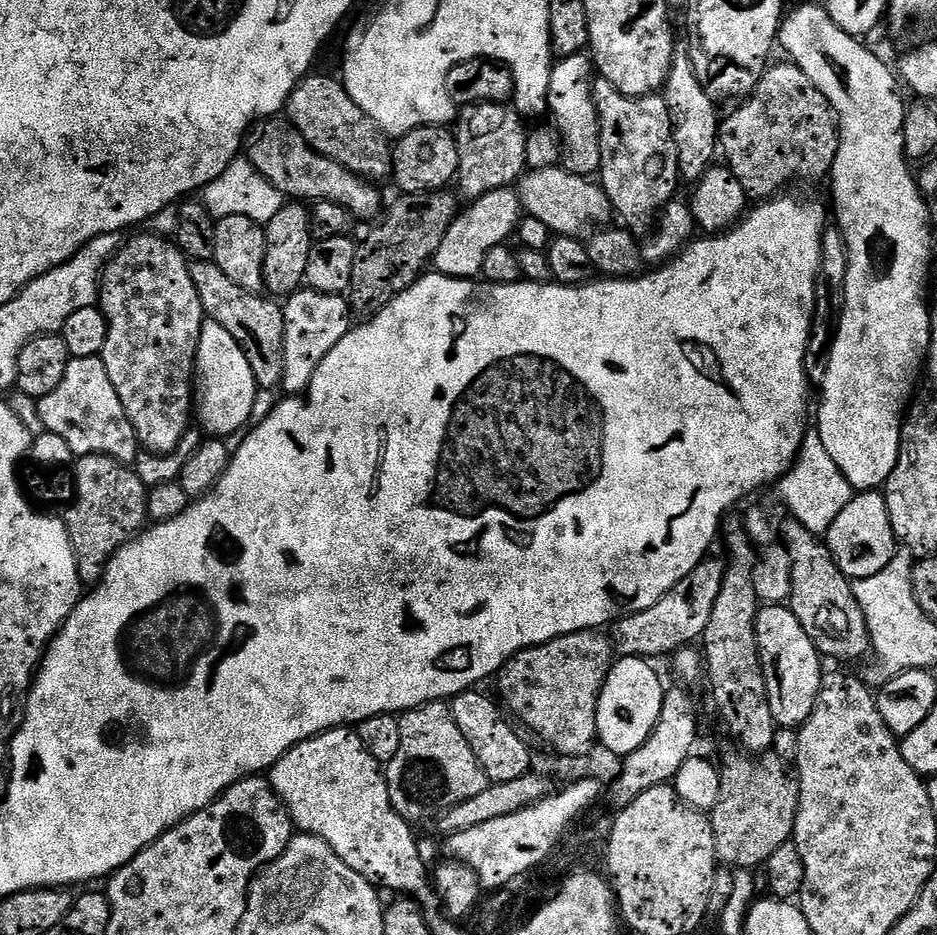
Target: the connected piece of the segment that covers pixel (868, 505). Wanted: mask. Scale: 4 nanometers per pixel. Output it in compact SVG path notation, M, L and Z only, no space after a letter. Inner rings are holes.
M876 490L853 495L846 510L842 510L828 527L826 543L838 570L842 570L849 580L865 580L882 571L898 551L898 541L892 532L883 495Z

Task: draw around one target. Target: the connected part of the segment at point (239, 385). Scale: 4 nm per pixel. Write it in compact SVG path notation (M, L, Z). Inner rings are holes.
M205 319L196 351L194 373L194 420L209 437L223 438L234 430L245 427L256 408L256 379L246 354L234 337L218 326L218 322Z

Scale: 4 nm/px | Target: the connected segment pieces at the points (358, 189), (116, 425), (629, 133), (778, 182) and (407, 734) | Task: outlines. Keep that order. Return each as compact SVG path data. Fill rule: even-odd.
M284 118L261 120L246 137L246 159L256 167L285 198L296 202L338 202L357 221L375 221L381 215L380 192L373 181L356 176L345 166L316 153L295 125Z
M99 356L90 358L69 359L66 374L62 374L62 382L50 390L50 394L43 396L38 401L40 420L43 431L58 434L58 438L66 441L70 446L73 457L79 458L90 454L102 454L115 460L121 460L126 465L131 465L136 459L138 441L134 426L130 426L130 418L126 418L126 410L122 410L122 398L118 398L118 390L110 383L110 374L106 374L106 366Z
M592 80L592 97L600 123L600 166L598 183L606 198L612 203L613 213L621 216L623 223L633 233L647 233L661 211L677 195L676 183L681 183L680 167L676 161L674 134L670 126L670 110L663 95L627 96L614 87L609 80Z
M783 63L765 67L760 81L741 103L745 104L720 121L718 148L723 163L756 202L775 197L795 180L825 179L840 145L836 114L826 94L802 74L797 64Z
M447 703L423 704L421 708L412 708L399 717L402 726L402 743L398 745L398 754L386 765L390 802L398 814L409 822L428 820L444 814L450 808L475 798L490 785L486 770L474 758L474 750L470 750L470 742L462 738L462 730L458 730L458 722L454 722L454 714Z

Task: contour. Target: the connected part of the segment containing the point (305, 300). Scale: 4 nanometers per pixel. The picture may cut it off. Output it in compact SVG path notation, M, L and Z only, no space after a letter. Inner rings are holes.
M310 287L297 290L283 301L284 337L282 338L282 366L284 376L280 379L280 388L289 397L296 398L307 393L314 378L314 370L322 366L322 358L342 342L342 338L353 327L354 313L349 301L343 295L335 296L325 292L316 292Z

